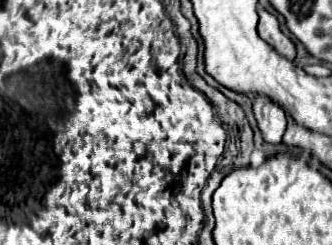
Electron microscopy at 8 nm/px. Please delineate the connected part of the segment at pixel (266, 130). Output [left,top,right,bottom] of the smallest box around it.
[251,95,287,143]

